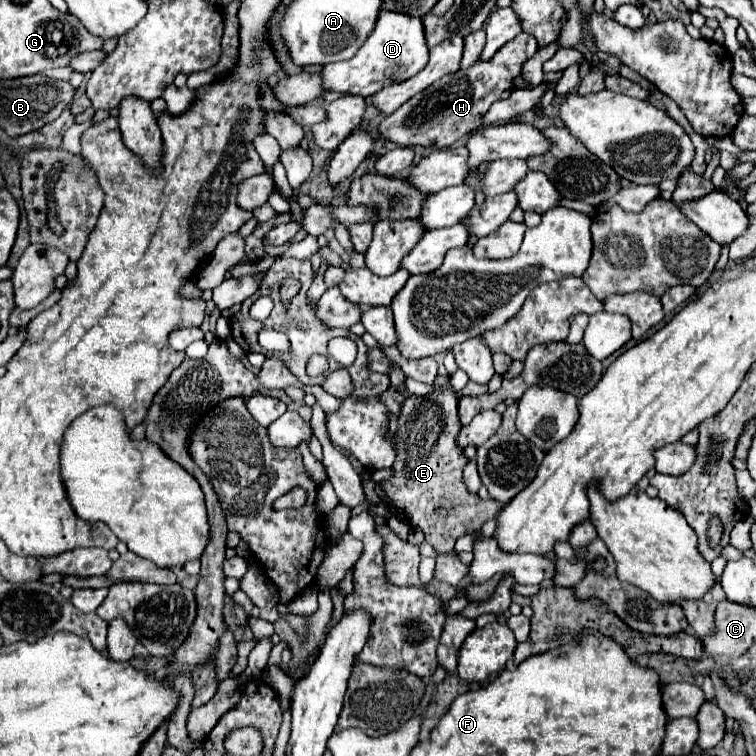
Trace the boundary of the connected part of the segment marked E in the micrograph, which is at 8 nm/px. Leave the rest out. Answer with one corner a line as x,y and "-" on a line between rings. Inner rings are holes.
437,376
437,386
441,384
447,386
427,398
409,396
405,400
399,416
399,452
393,464
393,476
387,482
381,482
381,488
393,496
397,502
395,508
405,516
405,520
421,526
425,540
439,554
451,554
457,538
477,532
487,520
495,518
503,506
493,498
481,500
465,488
463,466
467,464
467,458
455,444
457,432
461,430
457,396
451,392
447,376

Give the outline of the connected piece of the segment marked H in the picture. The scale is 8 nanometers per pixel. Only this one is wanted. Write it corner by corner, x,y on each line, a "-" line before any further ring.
519,34
511,42
507,42
491,60
475,62
473,66
459,70
455,74
447,74
411,100
407,100
401,108
397,108
391,116
377,124
375,136
395,142
397,146
425,146
425,148
449,148
465,134
477,130
483,122
489,106
501,98
511,94
513,80
521,74
523,62
529,60
539,50
537,40
533,36

